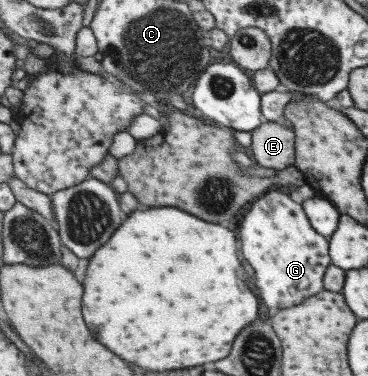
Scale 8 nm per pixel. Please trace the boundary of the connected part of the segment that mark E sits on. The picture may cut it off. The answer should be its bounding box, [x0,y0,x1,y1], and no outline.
[249,121,294,170]

